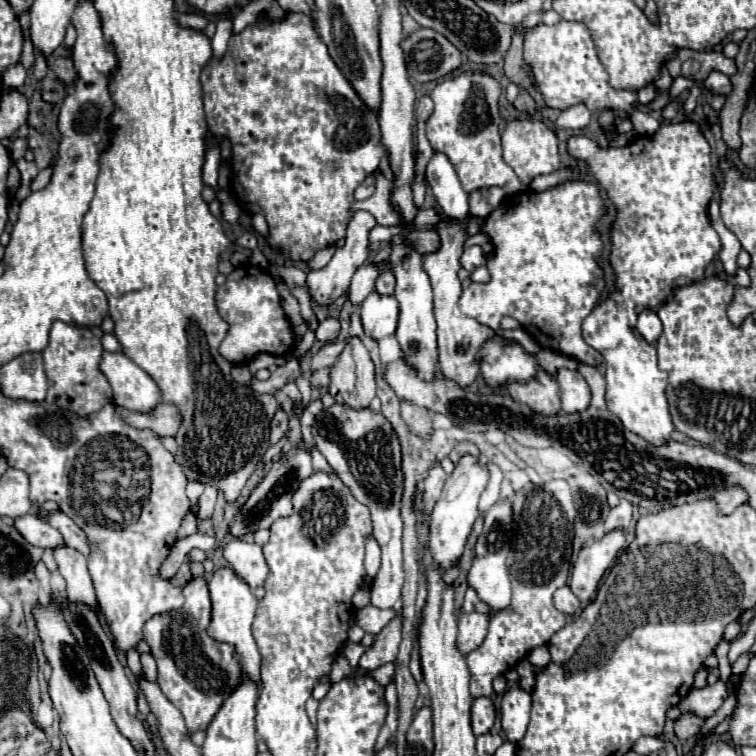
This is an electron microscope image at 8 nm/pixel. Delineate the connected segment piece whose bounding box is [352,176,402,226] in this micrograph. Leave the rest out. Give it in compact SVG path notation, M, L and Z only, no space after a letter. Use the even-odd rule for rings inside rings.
M380 176L378 182L376 182L376 192L362 202L354 202L352 210L368 210L370 214L374 214L378 224L396 226L396 224L402 222L402 214L390 202L392 190L394 190L394 182Z

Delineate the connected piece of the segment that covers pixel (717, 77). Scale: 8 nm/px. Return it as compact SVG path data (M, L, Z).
M718 72L710 74L710 76L704 80L704 86L706 86L708 90L712 90L714 94L722 94L722 96L726 96L726 94L732 92L732 84L730 84L728 76L726 76L726 74L718 74Z

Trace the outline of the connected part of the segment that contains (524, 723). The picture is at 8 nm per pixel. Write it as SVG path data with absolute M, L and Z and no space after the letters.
M512 688L502 698L502 730L512 744L518 744L528 728L530 720L530 694L522 688Z

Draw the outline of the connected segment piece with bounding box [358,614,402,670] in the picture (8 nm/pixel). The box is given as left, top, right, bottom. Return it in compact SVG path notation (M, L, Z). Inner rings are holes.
M396 614L396 618L392 618L380 630L380 634L376 634L374 644L362 654L358 666L366 668L366 670L376 670L382 664L394 662L400 642L402 642L402 616Z

